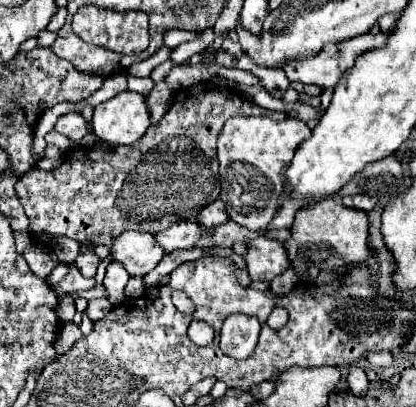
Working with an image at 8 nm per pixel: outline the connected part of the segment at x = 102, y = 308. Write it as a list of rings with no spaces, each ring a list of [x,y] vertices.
[[[93,299],[93,301],[89,301],[89,307],[87,307],[85,313],[89,315],[91,321],[99,321],[99,319],[103,319],[111,309],[113,309],[113,305],[111,305],[107,299]]]

